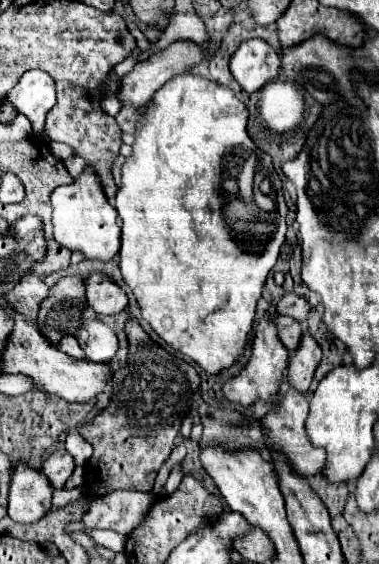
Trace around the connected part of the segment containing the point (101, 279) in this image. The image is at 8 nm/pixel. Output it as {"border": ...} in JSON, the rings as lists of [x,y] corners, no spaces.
{"border":[[[92,273],[86,279],[86,297],[90,307],[102,315],[116,315],[128,305],[124,289],[106,273]]]}

